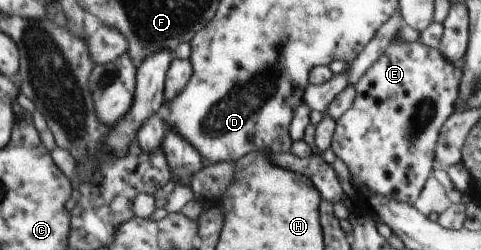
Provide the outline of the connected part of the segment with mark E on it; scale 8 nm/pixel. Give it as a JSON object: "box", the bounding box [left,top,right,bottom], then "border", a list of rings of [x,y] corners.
{"box":[329,37,461,206],"border":[[[394,37],[383,49],[382,55],[372,65],[368,66],[368,69],[362,74],[362,77],[353,85],[355,87],[355,98],[352,100],[351,106],[335,121],[335,130],[333,131],[329,148],[335,157],[338,157],[346,165],[352,183],[356,187],[360,185],[362,191],[388,196],[399,202],[409,203],[412,206],[414,201],[418,199],[419,191],[422,191],[424,181],[426,181],[426,177],[430,173],[432,149],[435,148],[434,143],[437,143],[436,135],[438,135],[438,129],[441,129],[440,125],[444,125],[445,121],[451,116],[450,113],[454,111],[452,105],[454,105],[454,99],[457,99],[459,95],[459,84],[461,81],[461,69],[446,63],[438,49],[427,48],[417,41],[410,43],[398,42],[397,38]]]}

